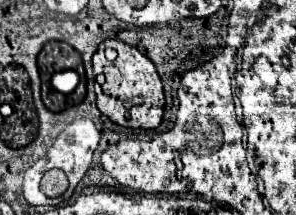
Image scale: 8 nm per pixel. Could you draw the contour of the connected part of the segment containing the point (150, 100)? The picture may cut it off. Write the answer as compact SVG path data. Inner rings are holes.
M108 39L98 45L98 51L94 53L92 61L94 61L94 73L102 73L106 77L106 83L96 89L98 109L112 123L122 127L132 127L132 129L154 129L160 125L164 115L164 91L156 67L146 55L142 55L136 47L130 47L122 41ZM106 47L118 51L118 57L114 61L108 61L104 57Z

